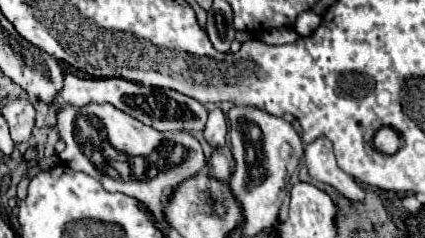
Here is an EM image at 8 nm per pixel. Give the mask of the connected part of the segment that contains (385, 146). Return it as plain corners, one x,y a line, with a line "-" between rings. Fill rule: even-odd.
382,127
376,135
374,135
374,141
372,141
374,149
384,153
384,155
392,155
398,151
400,147
400,135
394,131
394,129
388,129
388,127

